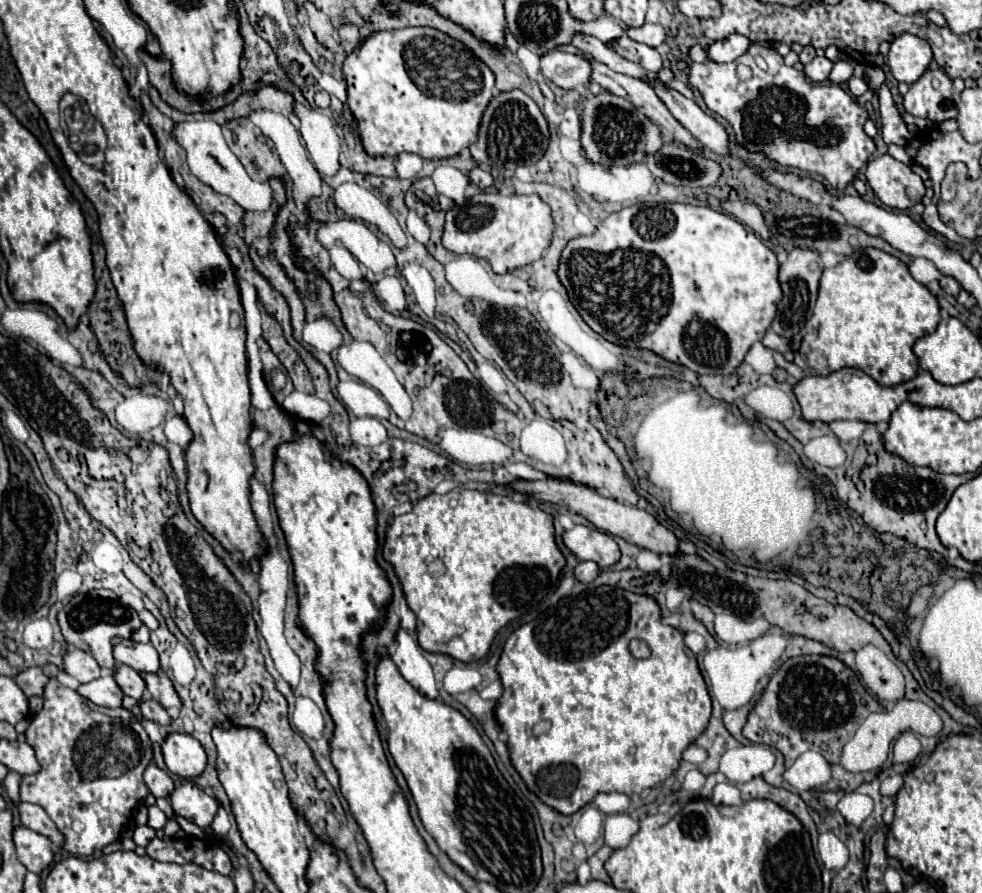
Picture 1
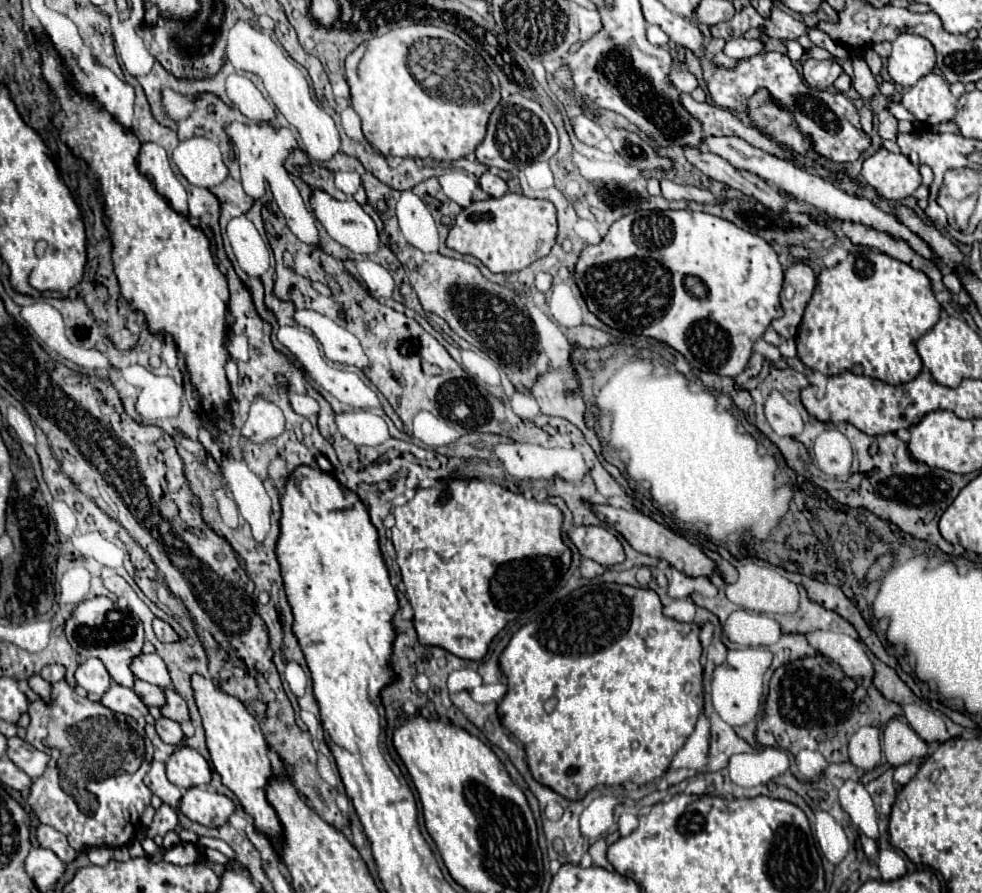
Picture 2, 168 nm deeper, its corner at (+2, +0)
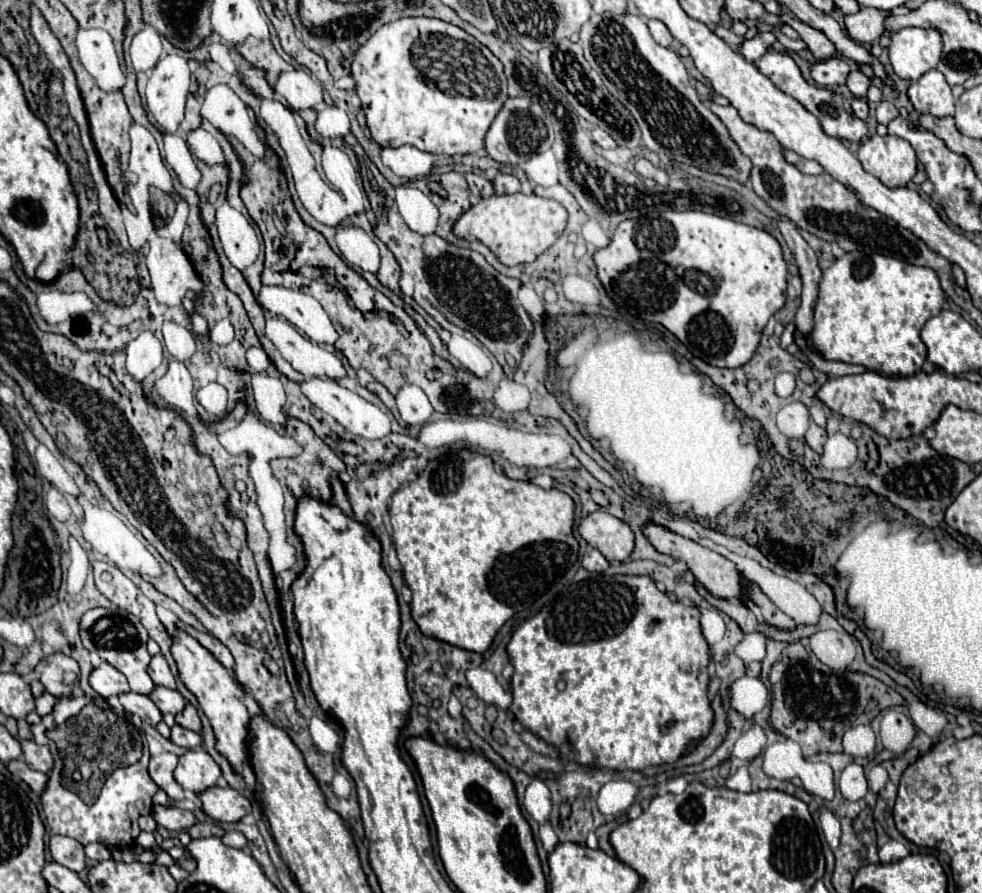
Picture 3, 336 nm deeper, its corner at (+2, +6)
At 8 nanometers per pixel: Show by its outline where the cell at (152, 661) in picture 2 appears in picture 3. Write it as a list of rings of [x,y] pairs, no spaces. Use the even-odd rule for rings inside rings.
[[[154,655],[152,661],[150,661],[150,667],[148,667],[148,675],[150,679],[156,683],[156,685],[164,685],[168,689],[176,689],[176,679],[164,659],[164,655]]]

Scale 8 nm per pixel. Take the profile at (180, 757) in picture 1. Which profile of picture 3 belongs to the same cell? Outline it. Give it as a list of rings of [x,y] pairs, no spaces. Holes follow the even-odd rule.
[[[188,749],[178,759],[178,767],[174,771],[174,779],[188,791],[200,793],[208,787],[214,787],[220,777],[220,767],[204,749]]]

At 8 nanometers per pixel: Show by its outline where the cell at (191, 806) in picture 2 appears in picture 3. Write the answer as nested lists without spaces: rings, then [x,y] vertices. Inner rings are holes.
[[[210,787],[200,795],[202,811],[214,821],[240,821],[250,813],[250,801],[232,787]]]

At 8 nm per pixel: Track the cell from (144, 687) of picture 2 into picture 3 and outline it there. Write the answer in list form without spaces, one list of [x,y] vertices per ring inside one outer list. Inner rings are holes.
[[[154,687],[154,691],[150,693],[150,699],[154,701],[154,705],[162,711],[162,713],[180,713],[186,705],[184,697],[178,693],[178,691],[172,691],[172,689],[166,689],[166,687]]]

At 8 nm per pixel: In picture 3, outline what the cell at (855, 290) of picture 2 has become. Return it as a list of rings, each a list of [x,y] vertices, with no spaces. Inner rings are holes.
[[[850,251],[822,271],[818,299],[814,305],[814,329],[810,331],[810,339],[814,349],[824,359],[862,365],[884,375],[914,375],[926,361],[926,345],[920,339],[920,331],[930,317],[942,311],[942,303],[944,291],[932,269],[916,267],[888,255],[866,255],[862,251]]]

